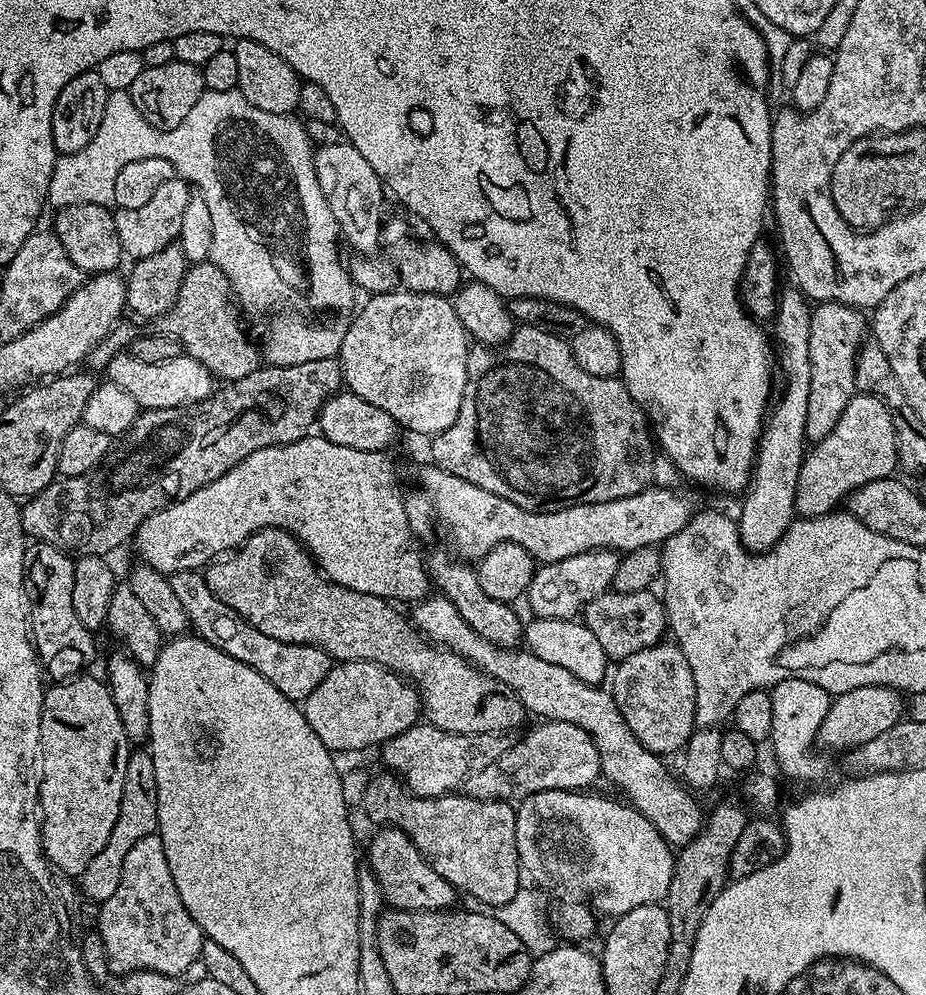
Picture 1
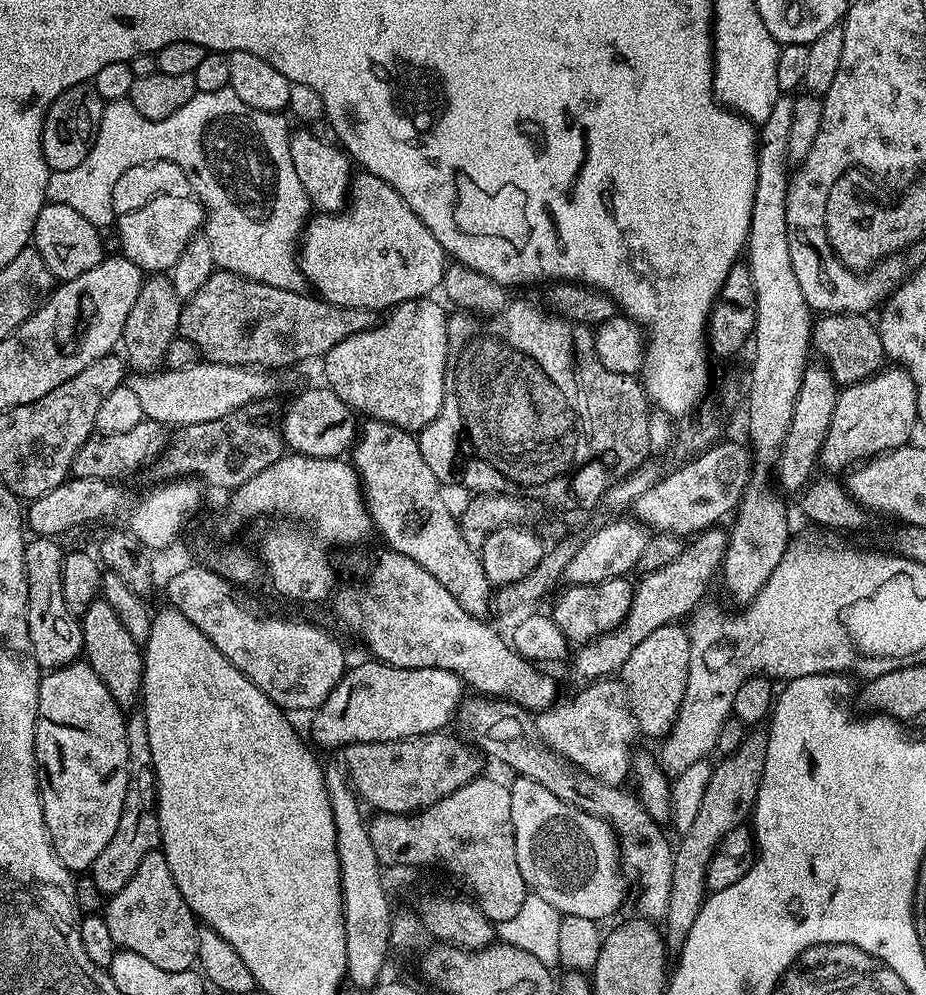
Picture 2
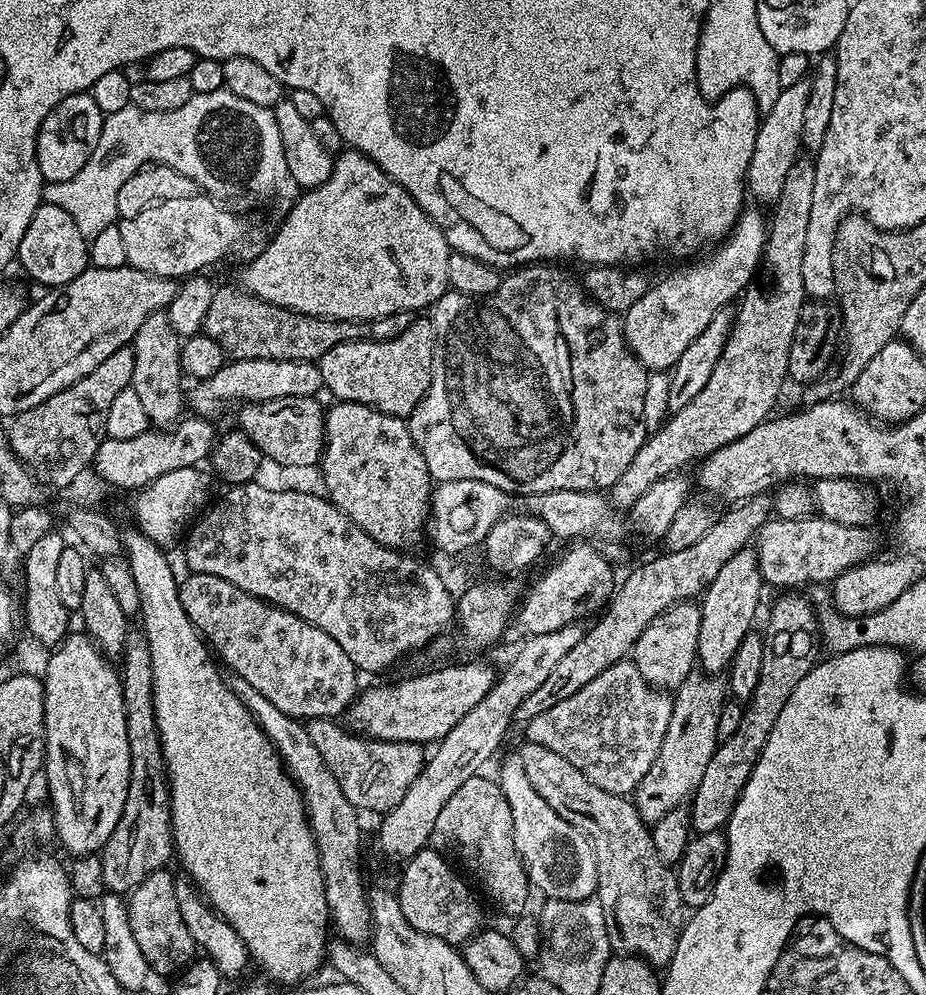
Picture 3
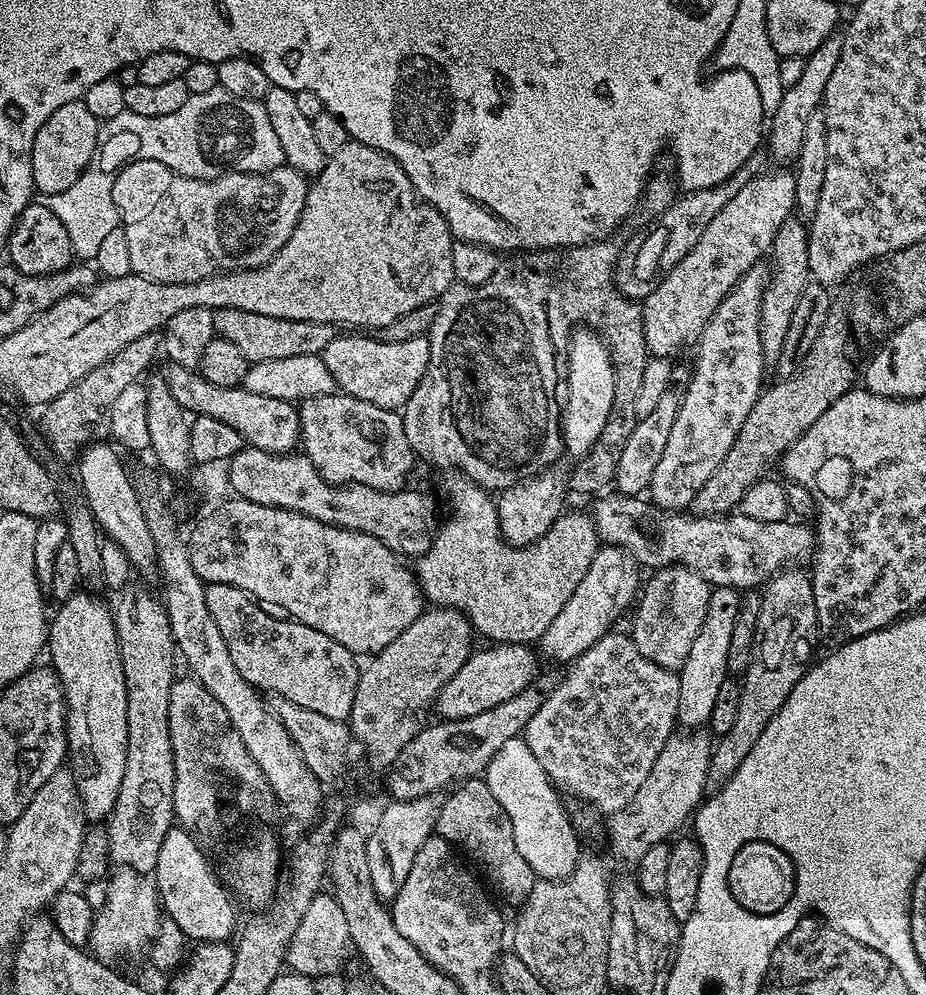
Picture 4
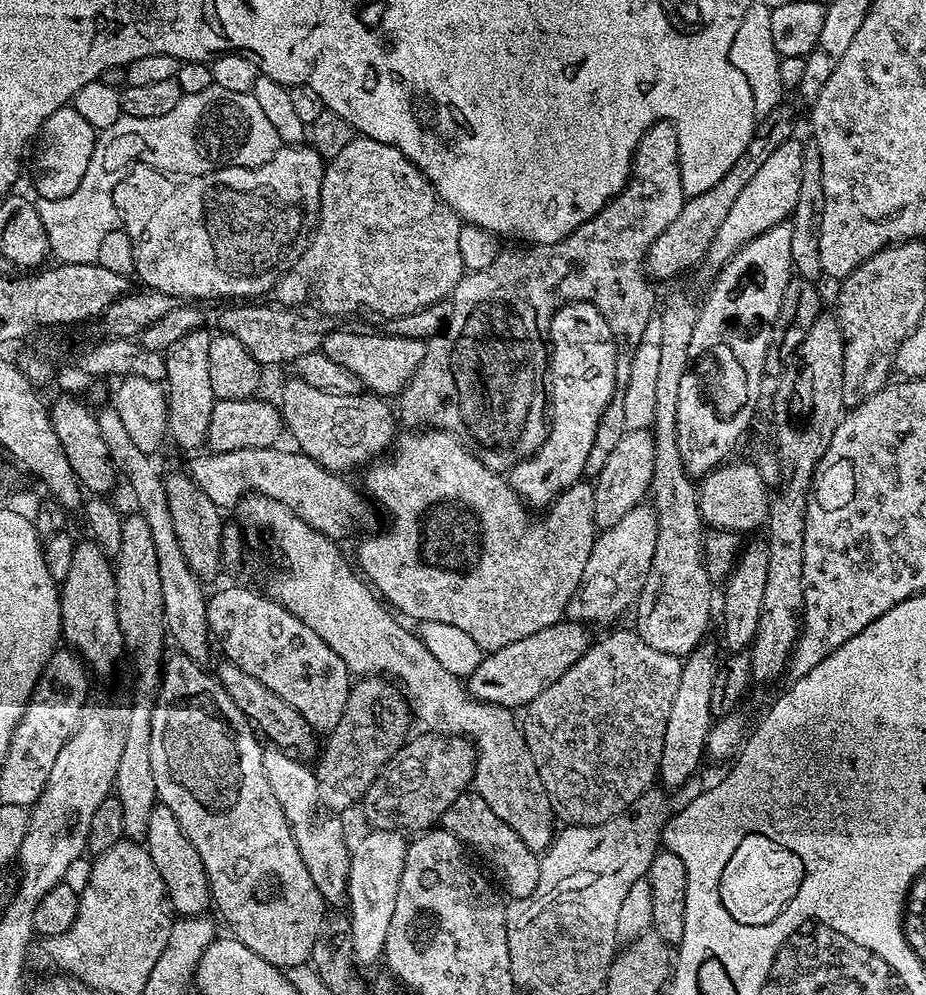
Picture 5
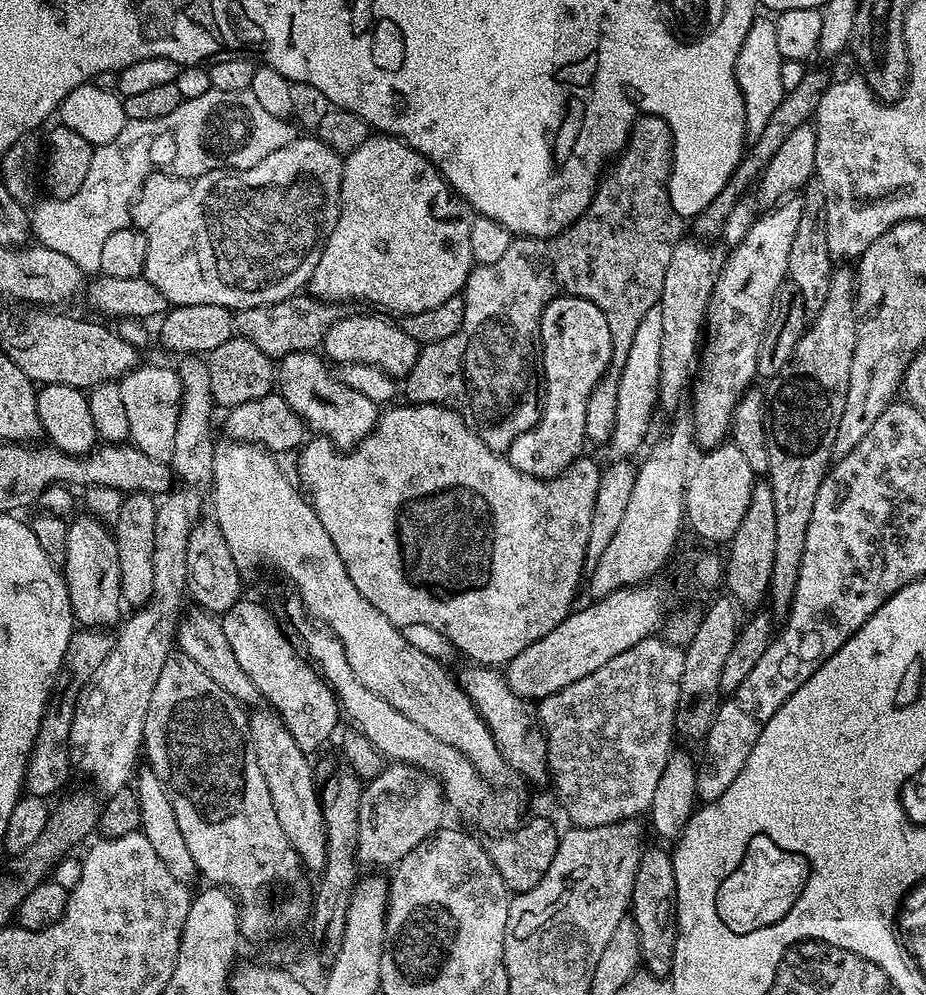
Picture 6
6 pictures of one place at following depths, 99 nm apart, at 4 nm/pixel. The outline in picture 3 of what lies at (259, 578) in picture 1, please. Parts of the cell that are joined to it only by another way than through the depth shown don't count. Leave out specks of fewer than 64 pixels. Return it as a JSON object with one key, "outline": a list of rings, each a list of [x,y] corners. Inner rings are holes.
{"outline":[[[531,742],[518,749],[522,766],[526,770],[526,778],[530,778],[530,786],[538,790],[538,795],[566,822],[570,822],[594,846],[596,859],[596,894],[594,899],[602,906],[602,914],[606,918],[608,937],[612,943],[613,953],[625,956],[638,956],[652,966],[666,966],[674,958],[674,950],[678,946],[678,938],[686,923],[686,906],[682,902],[682,894],[678,890],[678,878],[669,865],[658,858],[658,850],[654,850],[654,842],[649,825],[638,814],[635,803],[628,796],[619,796],[613,792],[602,790],[602,786],[594,786],[578,766],[566,762],[562,754],[554,754],[543,742]]]}

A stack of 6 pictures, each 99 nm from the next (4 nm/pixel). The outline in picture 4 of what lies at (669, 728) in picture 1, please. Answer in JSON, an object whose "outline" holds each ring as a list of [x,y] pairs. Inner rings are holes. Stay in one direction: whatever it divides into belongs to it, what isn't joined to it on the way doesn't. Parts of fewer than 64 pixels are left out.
{"outline":[[[671,564],[669,568],[657,568],[643,581],[642,591],[635,605],[636,617],[632,620],[630,635],[642,658],[663,668],[679,670],[690,654],[698,630],[706,619],[706,606],[710,606],[712,588],[694,570]]]}

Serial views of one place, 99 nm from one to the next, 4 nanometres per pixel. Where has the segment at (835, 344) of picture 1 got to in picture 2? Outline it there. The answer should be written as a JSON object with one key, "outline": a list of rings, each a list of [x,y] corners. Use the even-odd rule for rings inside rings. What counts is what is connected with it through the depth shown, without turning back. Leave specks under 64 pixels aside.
{"outline":[[[810,366],[804,372],[798,398],[794,402],[794,418],[786,434],[786,442],[780,448],[780,457],[774,465],[774,480],[779,491],[799,493],[813,479],[812,471],[818,468],[820,451],[828,433],[830,422],[834,418],[834,406],[838,395],[837,381],[823,366]]]}

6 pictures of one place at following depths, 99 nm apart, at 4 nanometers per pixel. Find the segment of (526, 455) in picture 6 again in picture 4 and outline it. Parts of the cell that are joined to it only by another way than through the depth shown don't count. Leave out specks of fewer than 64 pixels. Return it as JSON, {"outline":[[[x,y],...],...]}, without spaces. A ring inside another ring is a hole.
{"outline":[[[580,326],[568,337],[568,351],[566,353],[566,388],[568,393],[562,396],[562,444],[572,458],[588,455],[588,451],[594,446],[594,442],[602,434],[602,426],[610,418],[610,410],[616,393],[616,375],[612,359],[608,353],[608,347],[595,332],[587,327]],[[553,466],[544,469],[537,476],[503,489],[495,497],[495,502],[498,526],[502,530],[504,541],[516,548],[538,542],[538,538],[542,538],[565,511],[564,491],[567,493],[569,488],[570,480],[566,472],[560,466]]]}

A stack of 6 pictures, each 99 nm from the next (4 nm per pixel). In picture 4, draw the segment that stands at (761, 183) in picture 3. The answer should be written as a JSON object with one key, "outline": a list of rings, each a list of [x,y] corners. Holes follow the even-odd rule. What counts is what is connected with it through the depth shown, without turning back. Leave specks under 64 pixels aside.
{"outline":[[[843,35],[828,36],[826,42],[818,46],[818,50],[804,57],[806,67],[802,70],[798,82],[784,89],[782,102],[778,102],[778,110],[771,112],[766,124],[766,152],[771,163],[772,160],[776,163],[773,165],[788,166],[798,158],[798,150],[802,150],[802,137],[806,122],[810,119],[810,114],[814,114],[814,110],[821,107],[826,94],[826,82],[830,82],[830,74],[834,74],[834,66],[838,66],[838,57],[842,55],[843,41]]]}

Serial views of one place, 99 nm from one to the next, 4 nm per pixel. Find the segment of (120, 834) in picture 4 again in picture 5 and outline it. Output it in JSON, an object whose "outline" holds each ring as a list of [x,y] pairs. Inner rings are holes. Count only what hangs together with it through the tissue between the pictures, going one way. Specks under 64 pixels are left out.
{"outline":[[[138,514],[125,515],[122,519],[122,550],[118,550],[118,554],[114,557],[114,567],[116,569],[116,609],[118,610],[118,626],[124,635],[125,649],[130,650],[136,655],[136,689],[133,690],[132,704],[127,705],[128,710],[128,729],[126,730],[126,746],[122,750],[122,762],[118,762],[118,774],[116,775],[116,783],[114,785],[114,799],[122,806],[122,826],[124,827],[124,835],[129,841],[140,842],[147,837],[148,827],[150,826],[150,816],[158,803],[156,795],[156,787],[154,786],[154,769],[150,767],[150,720],[152,711],[156,705],[156,691],[160,689],[160,678],[162,675],[162,661],[165,659],[164,640],[166,644],[166,625],[164,623],[164,603],[162,602],[162,578],[158,575],[158,554],[154,551],[154,538],[150,535],[150,526],[146,526],[146,518],[142,518]]]}

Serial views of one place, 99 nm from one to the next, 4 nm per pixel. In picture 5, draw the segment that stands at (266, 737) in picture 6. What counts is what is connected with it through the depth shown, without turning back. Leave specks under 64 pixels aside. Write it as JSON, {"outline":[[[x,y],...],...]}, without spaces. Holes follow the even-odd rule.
{"outline":[[[271,746],[264,748],[262,770],[266,770],[266,782],[270,782],[270,790],[274,790],[274,798],[278,798],[278,806],[282,806],[286,814],[298,854],[302,854],[302,862],[306,862],[306,870],[310,870],[310,878],[314,878],[314,886],[318,886],[322,898],[329,905],[343,905],[348,895],[348,875],[352,861],[350,840],[348,844],[344,837],[344,824],[340,821],[343,819],[322,815],[315,771],[305,761],[296,760],[280,748]]]}

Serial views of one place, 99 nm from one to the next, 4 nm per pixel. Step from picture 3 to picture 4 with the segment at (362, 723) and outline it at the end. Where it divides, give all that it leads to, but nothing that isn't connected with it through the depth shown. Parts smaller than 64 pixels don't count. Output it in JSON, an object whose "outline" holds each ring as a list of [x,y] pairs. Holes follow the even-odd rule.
{"outline":[[[496,644],[484,646],[481,650],[473,651],[466,663],[460,667],[458,674],[442,686],[434,701],[434,708],[446,720],[465,720],[474,714],[482,714],[498,702],[506,702],[506,698],[514,698],[514,694],[522,694],[534,683],[538,669],[536,660],[538,656],[529,645],[526,644]]]}

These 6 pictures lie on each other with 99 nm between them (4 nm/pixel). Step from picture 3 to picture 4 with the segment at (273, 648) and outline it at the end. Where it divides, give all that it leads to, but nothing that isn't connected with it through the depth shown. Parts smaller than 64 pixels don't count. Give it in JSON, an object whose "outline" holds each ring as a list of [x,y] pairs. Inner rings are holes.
{"outline":[[[210,584],[205,587],[204,593],[206,610],[210,610],[210,618],[214,618],[222,633],[222,642],[226,642],[226,650],[230,650],[230,658],[238,674],[242,674],[242,678],[246,678],[246,682],[250,682],[253,688],[264,694],[286,698],[294,702],[294,706],[306,706],[306,710],[315,710],[326,718],[347,721],[351,717],[360,668],[357,657],[349,648],[322,634],[322,630],[314,630],[291,618],[271,616],[267,607],[261,606],[248,593],[234,586]]]}

